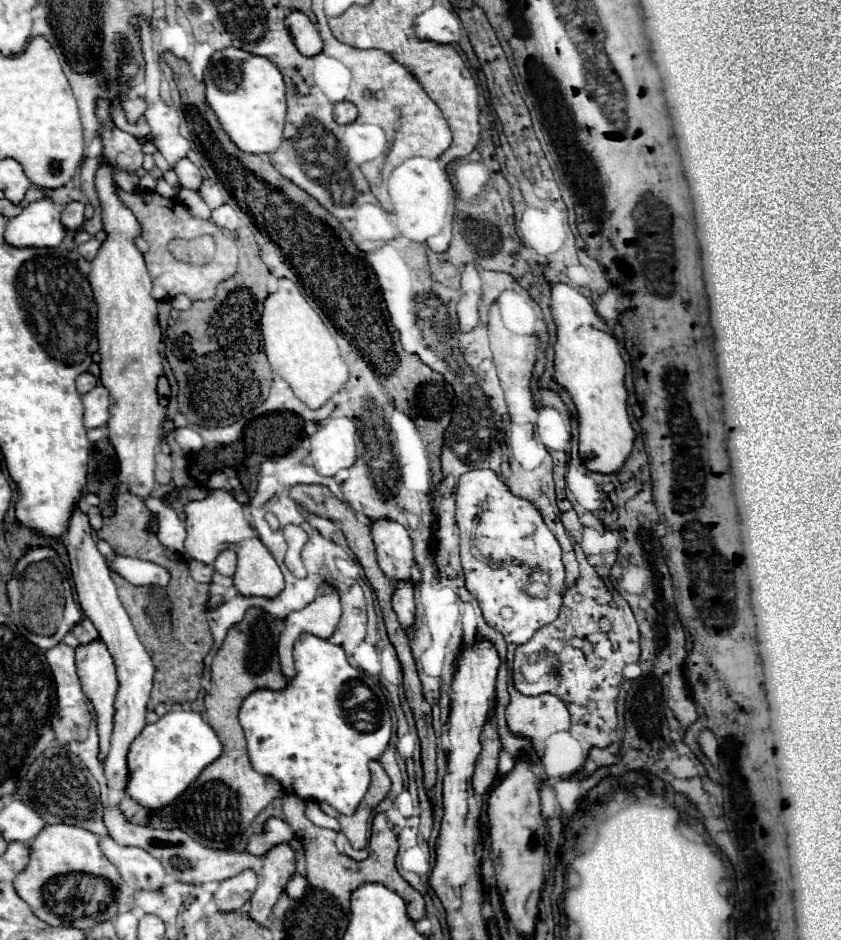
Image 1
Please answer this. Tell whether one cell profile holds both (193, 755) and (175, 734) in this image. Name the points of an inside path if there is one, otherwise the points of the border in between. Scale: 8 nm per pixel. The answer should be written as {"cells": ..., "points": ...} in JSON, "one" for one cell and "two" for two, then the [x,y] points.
{"cells":"one","points":[[197,755],[203,746]]}

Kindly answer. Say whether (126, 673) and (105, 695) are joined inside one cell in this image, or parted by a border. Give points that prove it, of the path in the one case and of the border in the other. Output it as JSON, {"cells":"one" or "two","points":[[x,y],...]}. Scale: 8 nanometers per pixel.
{"cells":"two","points":[[99,638],[103,640],[110,656],[113,657],[116,676],[119,680],[119,688],[116,694],[116,716],[114,716],[110,751],[103,763]]}

